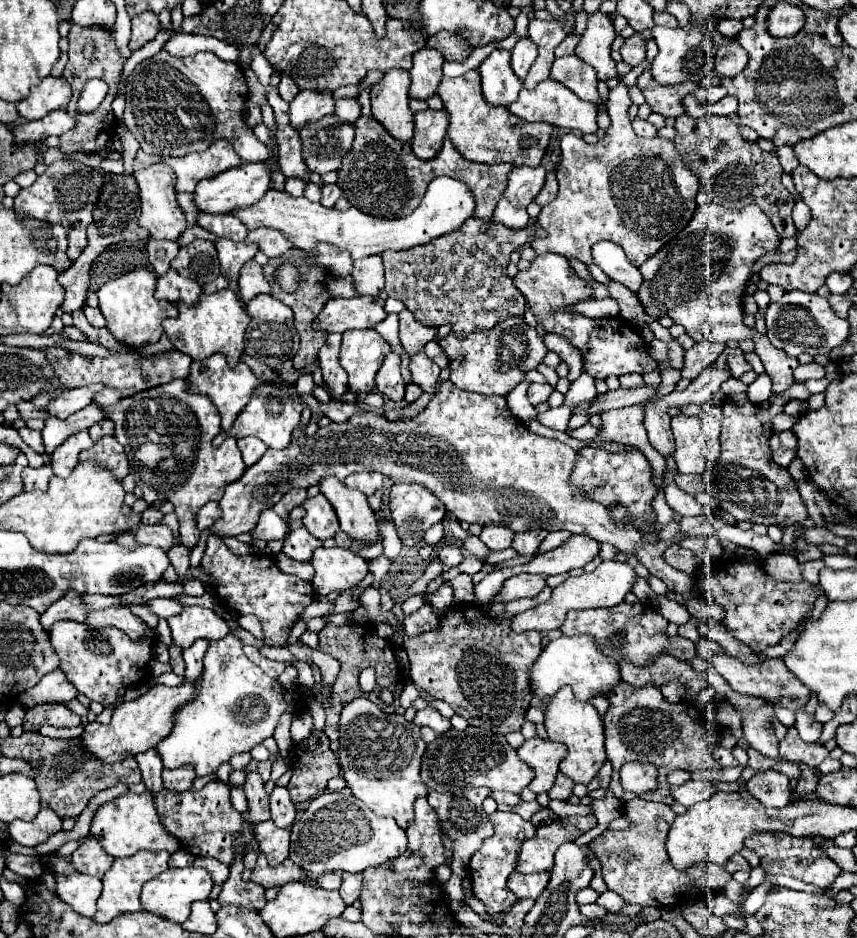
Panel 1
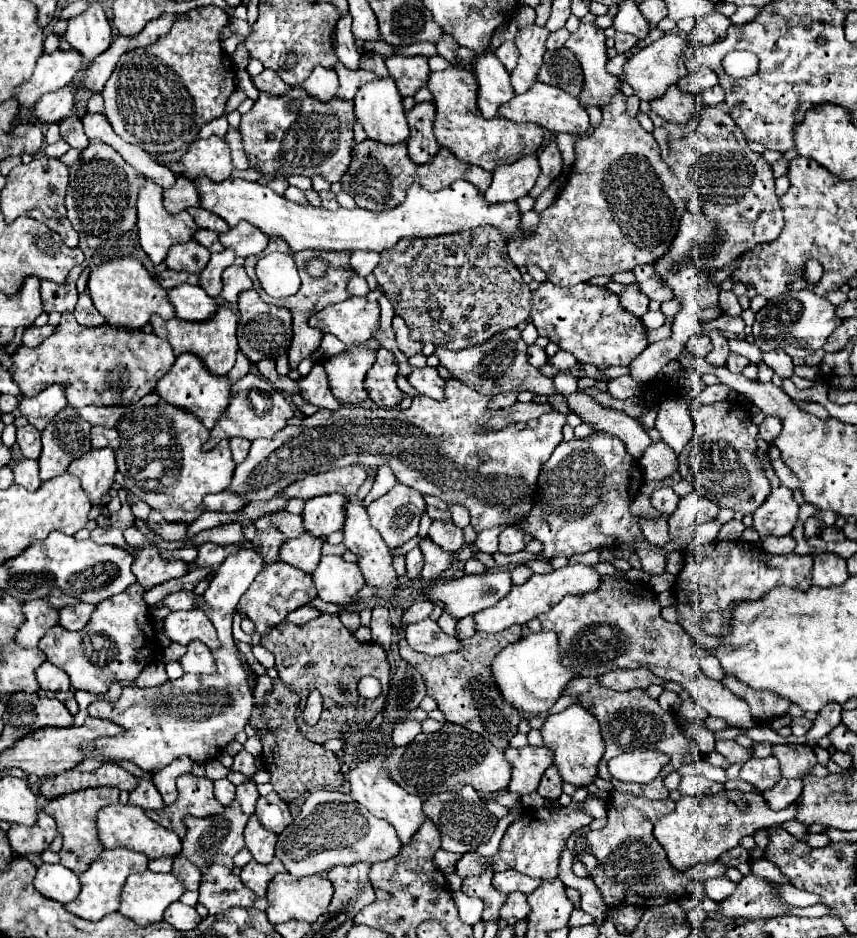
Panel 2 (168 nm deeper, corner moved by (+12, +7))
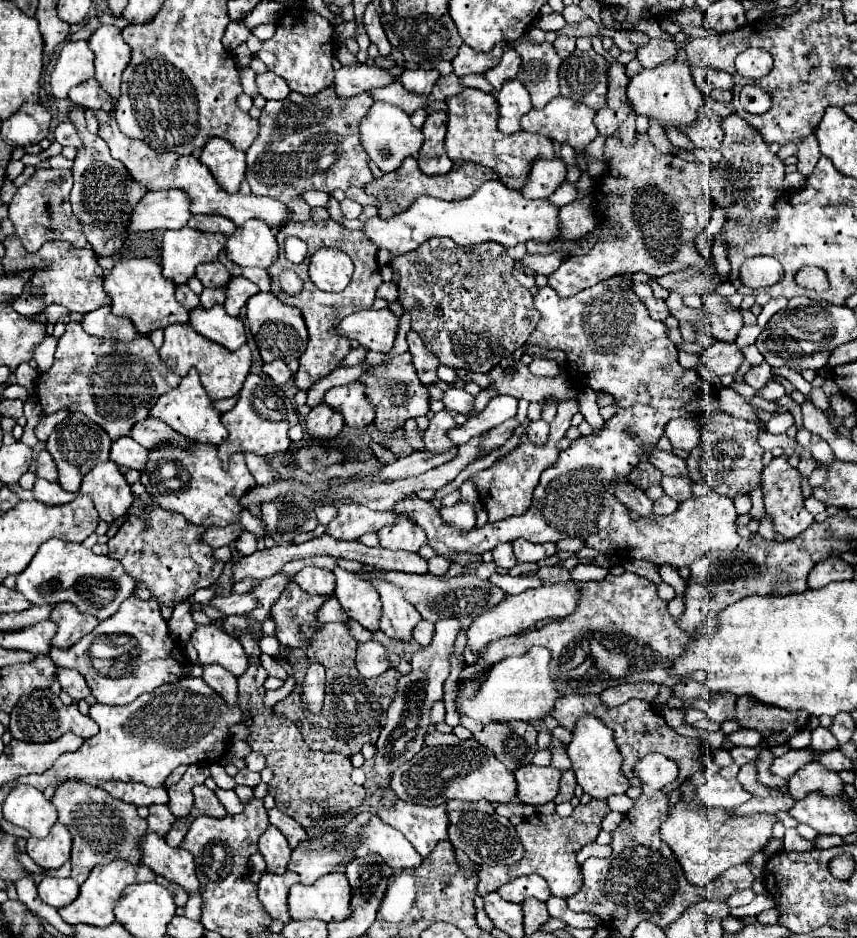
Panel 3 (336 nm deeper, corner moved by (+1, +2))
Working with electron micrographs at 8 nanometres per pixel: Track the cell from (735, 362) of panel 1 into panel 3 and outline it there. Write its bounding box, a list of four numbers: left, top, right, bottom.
[745,361,773,391]

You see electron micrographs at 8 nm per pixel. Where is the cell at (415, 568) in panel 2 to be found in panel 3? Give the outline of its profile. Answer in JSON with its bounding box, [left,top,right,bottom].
[429,557,451,575]

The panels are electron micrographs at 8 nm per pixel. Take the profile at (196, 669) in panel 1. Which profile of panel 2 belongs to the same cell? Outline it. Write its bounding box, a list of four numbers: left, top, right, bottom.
[178,640,214,674]

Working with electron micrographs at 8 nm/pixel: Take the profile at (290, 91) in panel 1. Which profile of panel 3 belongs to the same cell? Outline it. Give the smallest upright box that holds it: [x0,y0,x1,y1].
[257,71,291,99]

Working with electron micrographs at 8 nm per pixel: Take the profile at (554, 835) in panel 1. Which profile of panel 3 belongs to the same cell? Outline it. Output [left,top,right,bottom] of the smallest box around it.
[477,799,611,897]

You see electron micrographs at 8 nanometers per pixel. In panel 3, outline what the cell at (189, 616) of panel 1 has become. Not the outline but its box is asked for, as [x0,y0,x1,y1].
[191,625,249,677]

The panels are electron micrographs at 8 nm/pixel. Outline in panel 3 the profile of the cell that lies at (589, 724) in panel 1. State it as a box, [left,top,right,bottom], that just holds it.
[567,717,631,799]

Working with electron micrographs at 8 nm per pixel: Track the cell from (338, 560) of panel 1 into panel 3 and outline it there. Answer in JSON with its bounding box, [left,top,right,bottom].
[333,567,381,633]

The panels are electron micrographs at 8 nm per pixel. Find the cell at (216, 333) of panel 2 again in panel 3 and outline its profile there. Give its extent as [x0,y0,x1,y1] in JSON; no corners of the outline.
[159,325,251,401]

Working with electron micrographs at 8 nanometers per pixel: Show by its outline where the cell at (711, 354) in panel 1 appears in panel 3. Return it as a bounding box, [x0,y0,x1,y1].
[699,341,743,377]

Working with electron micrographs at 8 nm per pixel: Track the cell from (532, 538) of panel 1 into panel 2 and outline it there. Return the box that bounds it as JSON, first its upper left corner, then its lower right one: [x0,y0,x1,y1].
[500,526,532,554]

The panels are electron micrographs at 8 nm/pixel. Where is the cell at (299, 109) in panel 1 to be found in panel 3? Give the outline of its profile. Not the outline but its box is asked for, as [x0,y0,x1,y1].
[335,63,395,97]

